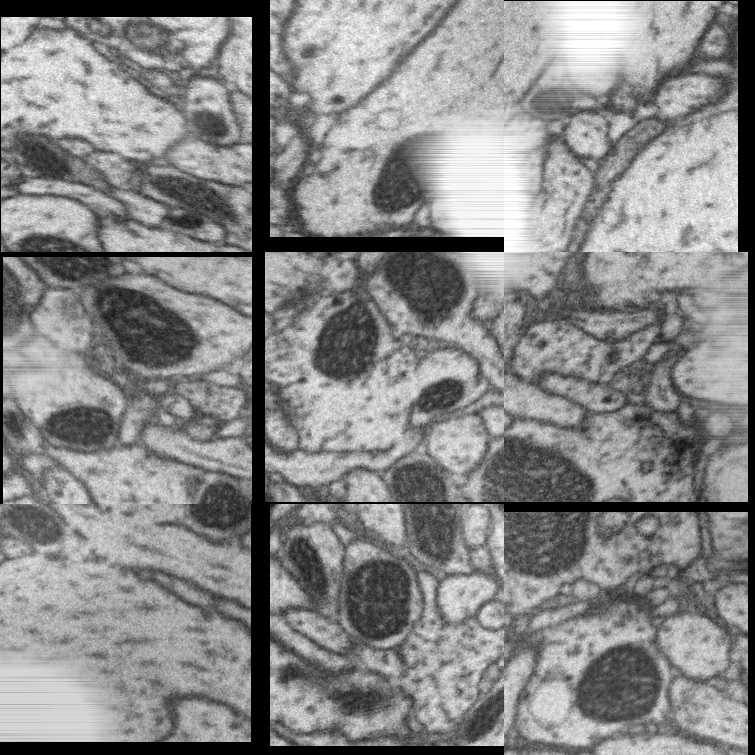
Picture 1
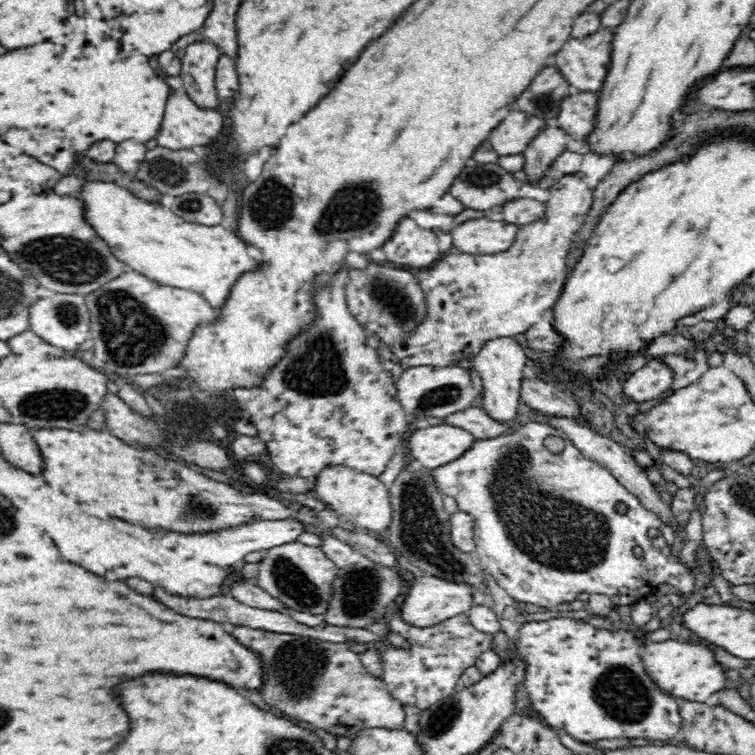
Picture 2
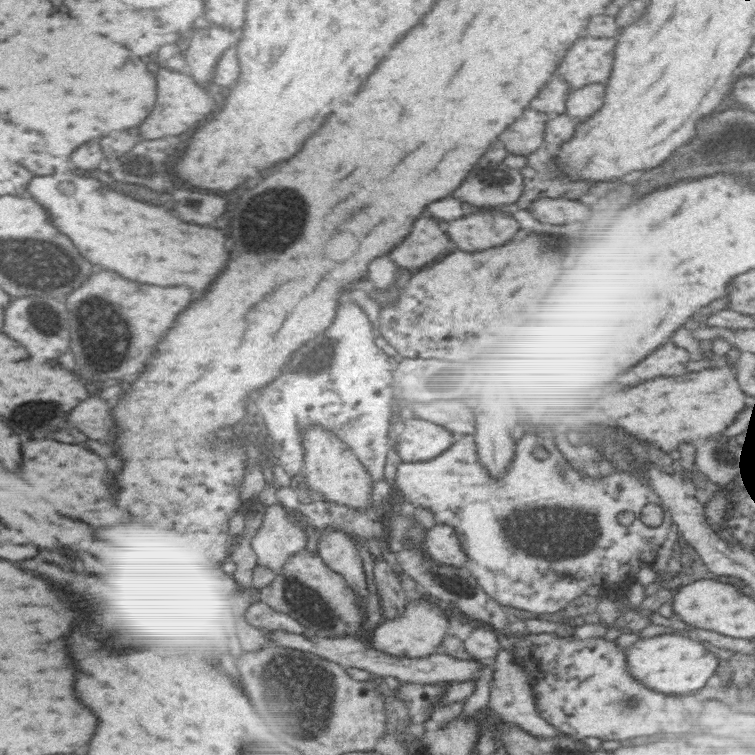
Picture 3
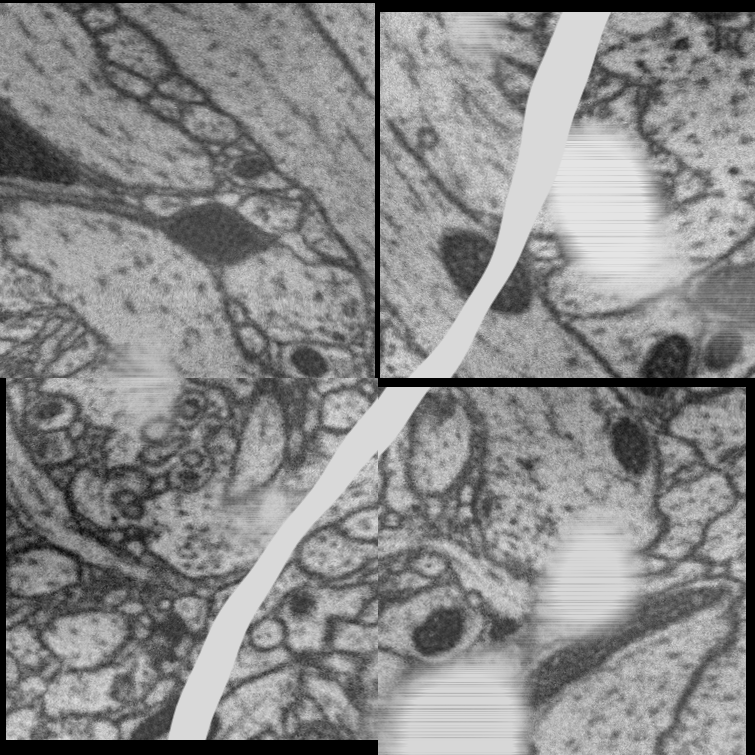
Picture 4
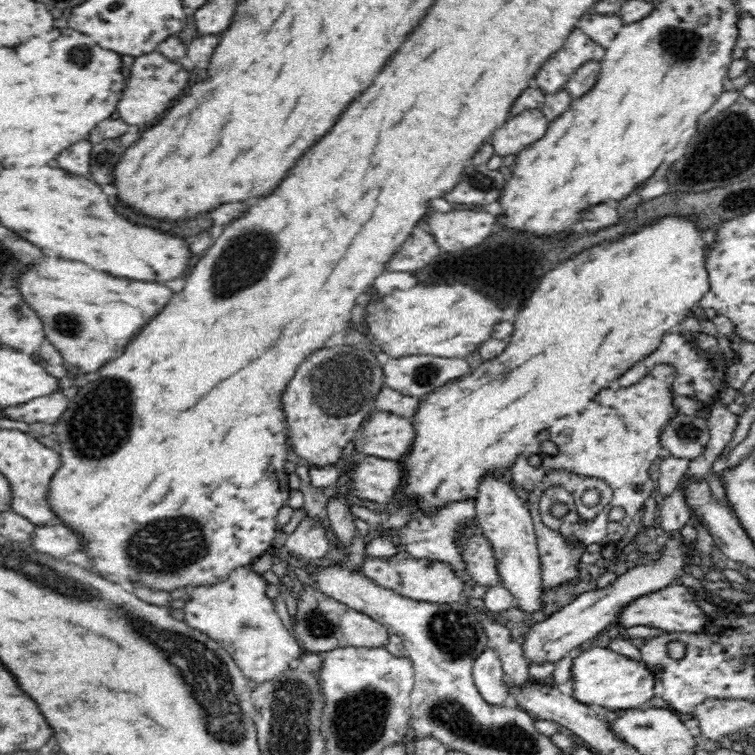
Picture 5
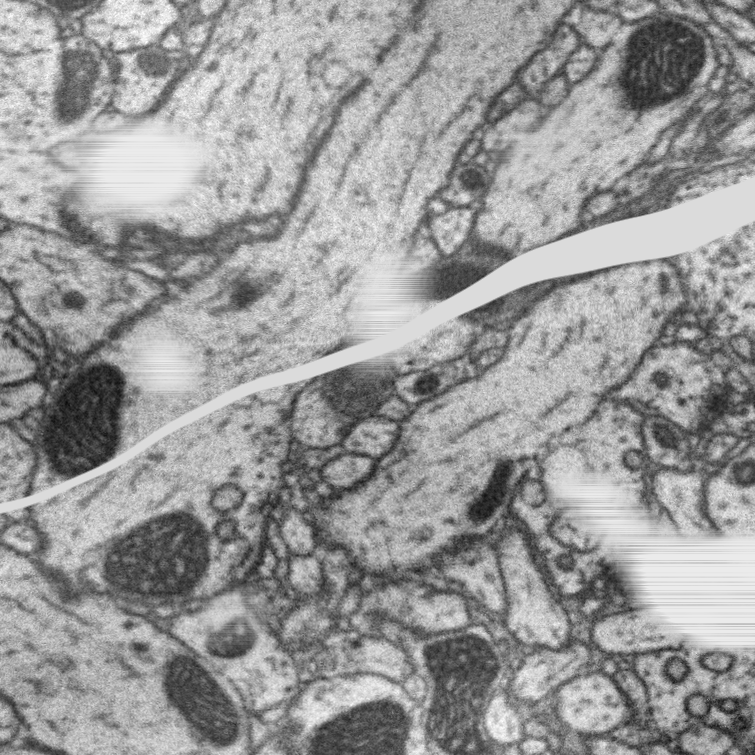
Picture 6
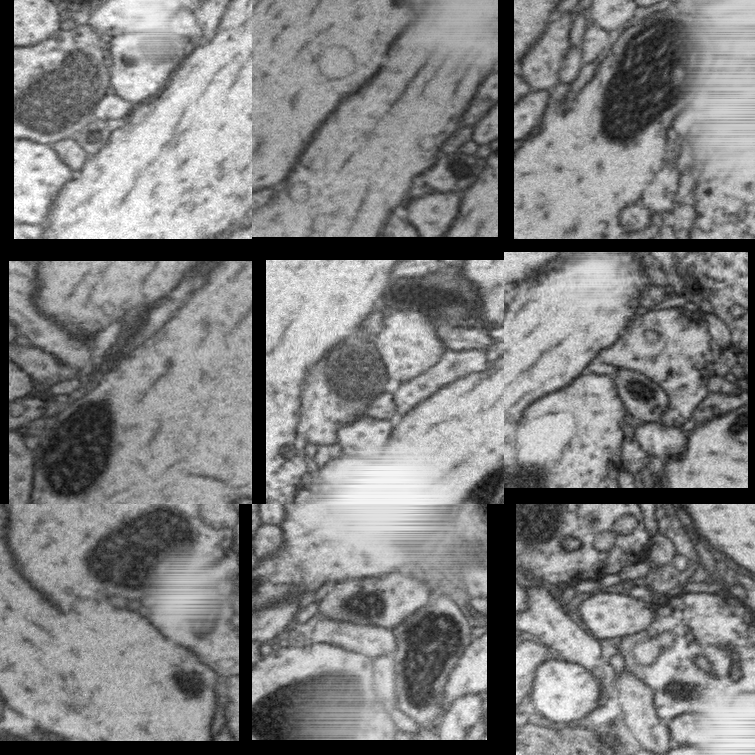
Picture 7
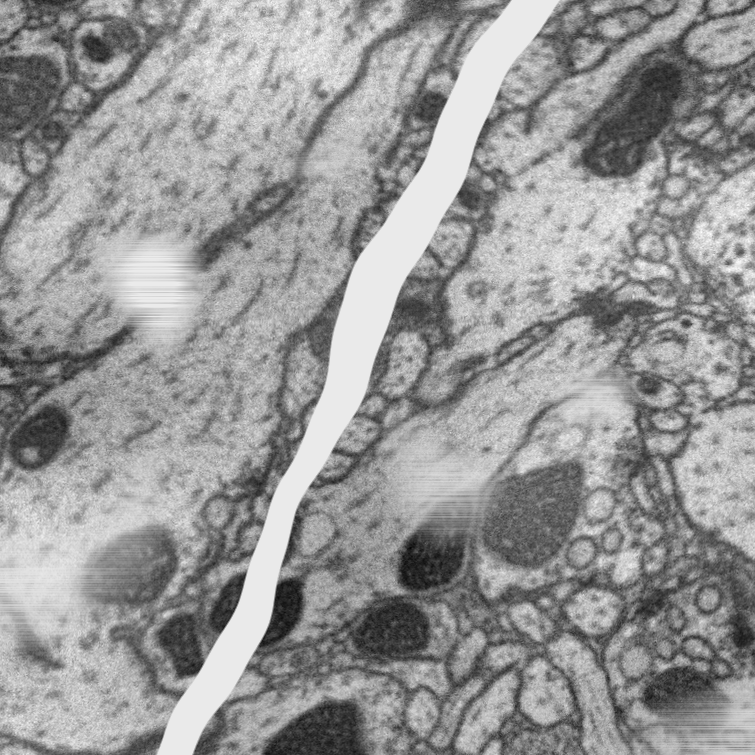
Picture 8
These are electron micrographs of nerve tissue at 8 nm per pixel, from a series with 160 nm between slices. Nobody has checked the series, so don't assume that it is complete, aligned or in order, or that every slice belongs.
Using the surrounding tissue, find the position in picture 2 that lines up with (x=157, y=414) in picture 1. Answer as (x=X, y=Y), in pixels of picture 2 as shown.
(x=145, y=407)

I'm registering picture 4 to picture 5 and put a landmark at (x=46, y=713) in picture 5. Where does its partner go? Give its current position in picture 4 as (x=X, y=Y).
(x=684, y=728)

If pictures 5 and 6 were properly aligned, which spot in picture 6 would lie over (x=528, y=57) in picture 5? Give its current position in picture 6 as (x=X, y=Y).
(x=523, y=54)

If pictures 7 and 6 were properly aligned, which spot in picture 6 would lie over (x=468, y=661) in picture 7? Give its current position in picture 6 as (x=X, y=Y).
(x=498, y=696)

